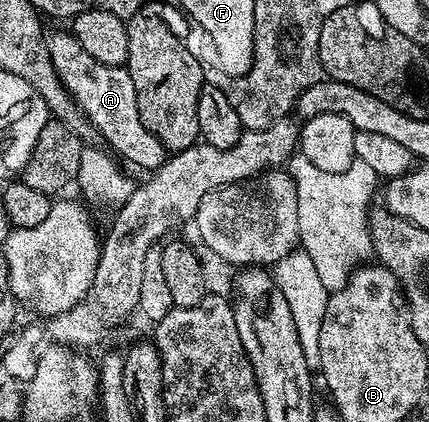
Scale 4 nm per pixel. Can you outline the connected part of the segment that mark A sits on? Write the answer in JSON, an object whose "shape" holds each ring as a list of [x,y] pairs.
{"shape":[[[71,32],[56,33],[47,38],[48,50],[52,56],[52,62],[56,68],[56,74],[60,77],[60,82],[66,87],[66,91],[72,96],[76,103],[77,109],[87,117],[88,122],[97,134],[100,133],[108,140],[108,145],[120,157],[125,157],[132,165],[137,165],[140,169],[148,169],[147,171],[157,170],[166,160],[166,150],[164,144],[154,135],[150,135],[150,131],[146,131],[146,127],[142,123],[142,119],[138,115],[138,107],[136,106],[136,96],[134,95],[134,83],[130,79],[127,68],[124,67],[106,67],[102,63],[98,63],[94,59],[90,59],[90,55],[86,55],[86,51],[82,48],[82,43],[78,43],[78,39],[73,37]]]}

